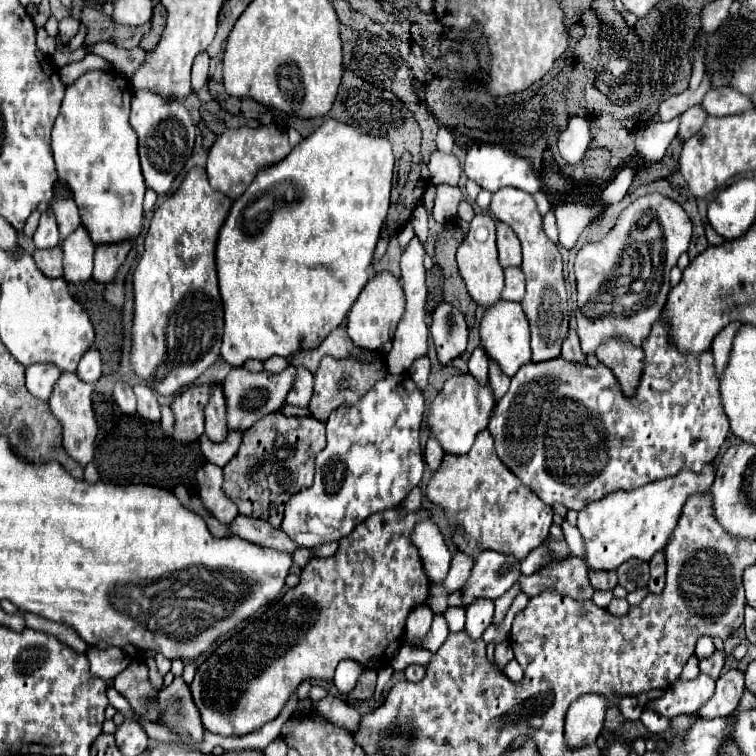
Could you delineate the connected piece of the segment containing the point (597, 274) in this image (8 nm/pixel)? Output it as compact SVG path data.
M654 192L654 194L646 194L646 196L640 196L638 200L634 200L634 202L620 214L616 226L610 230L610 234L608 234L606 238L602 238L602 240L596 242L596 244L586 244L586 246L582 246L582 248L578 250L576 262L574 262L574 274L576 274L576 282L578 282L578 314L576 314L576 318L578 318L578 336L580 336L580 344L582 344L584 354L594 354L596 352L596 346L598 346L600 342L610 340L610 338L616 338L616 336L622 336L624 340L630 340L630 342L636 344L636 346L642 346L644 336L648 336L652 322L660 316L660 312L662 312L662 308L664 308L664 304L666 304L666 298L668 298L668 292L670 292L670 270L676 266L678 256L688 250L690 238L692 238L692 224L690 224L688 214L686 214L674 200L670 200L670 198L666 198L666 196L658 194L658 192Z

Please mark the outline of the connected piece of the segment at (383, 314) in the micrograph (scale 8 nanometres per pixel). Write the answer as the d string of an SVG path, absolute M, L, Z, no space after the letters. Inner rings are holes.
M380 272L368 280L364 290L356 298L354 306L350 308L346 318L346 332L356 346L364 350L380 350L382 344L394 338L402 314L404 314L404 292L400 288L400 282L390 272Z

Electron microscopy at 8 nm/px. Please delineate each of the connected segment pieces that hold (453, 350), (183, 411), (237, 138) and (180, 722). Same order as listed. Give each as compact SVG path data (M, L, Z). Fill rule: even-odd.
M440 302L432 312L430 334L436 346L438 362L448 366L454 358L462 356L468 342L468 326L460 310L448 302Z
M212 384L190 386L182 394L174 396L172 410L176 416L176 442L188 444L204 434L204 404L208 402L210 390Z
M278 124L260 126L260 128L224 130L224 134L218 136L218 140L214 142L214 146L210 148L210 154L208 154L206 172L208 172L210 186L216 188L218 192L224 192L232 200L236 200L244 194L244 190L250 186L250 182L262 168L270 168L270 166L278 164L280 160L284 160L290 154L290 150L292 150L292 146L288 142L288 134Z
M174 678L174 682L160 690L158 704L164 712L162 724L180 734L190 734L194 742L200 742L204 736L204 728L200 724L198 708L190 696L190 688L182 678Z

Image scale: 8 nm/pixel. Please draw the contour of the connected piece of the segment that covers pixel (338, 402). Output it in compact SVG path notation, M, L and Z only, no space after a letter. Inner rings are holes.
M324 356L320 360L320 366L318 366L316 374L314 374L314 394L312 394L312 400L310 400L312 416L320 422L326 422L328 416L338 406L354 404L354 400L360 400L360 396L364 396L364 392L368 392L368 388L372 384L376 384L378 380L382 380L386 374L388 374L388 370L386 370L386 364L384 364L382 358L372 362L372 364L364 364L364 362L348 360L348 358L336 360L332 356Z

